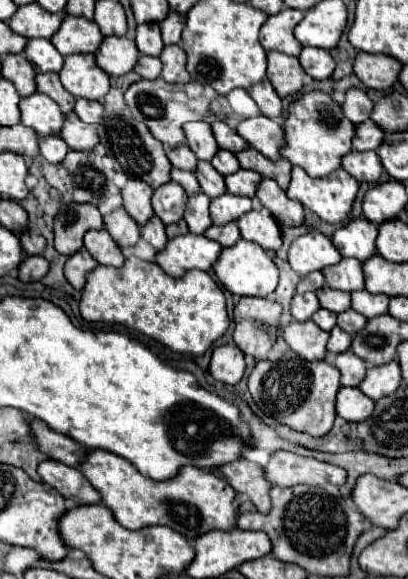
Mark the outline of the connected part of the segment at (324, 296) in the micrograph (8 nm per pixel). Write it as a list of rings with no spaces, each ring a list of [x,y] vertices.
[[[323,286],[321,292],[317,292],[317,298],[321,302],[321,308],[327,308],[331,312],[345,312],[351,308],[351,296],[343,290],[333,290],[329,286]]]

